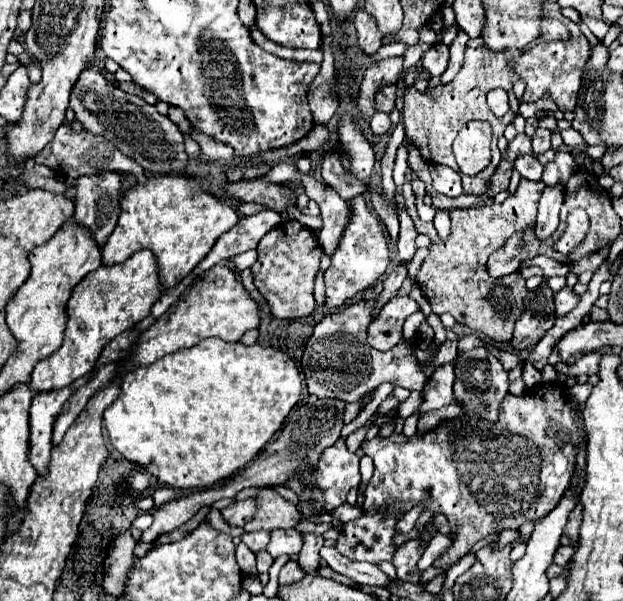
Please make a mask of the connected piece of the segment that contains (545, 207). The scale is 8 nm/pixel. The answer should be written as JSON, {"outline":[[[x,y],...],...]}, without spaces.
{"outline":[[[554,187],[554,189],[544,189],[538,205],[538,219],[534,225],[534,233],[540,241],[546,241],[552,237],[552,233],[558,229],[558,215],[560,207],[564,203],[564,189]]]}

